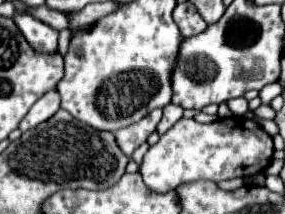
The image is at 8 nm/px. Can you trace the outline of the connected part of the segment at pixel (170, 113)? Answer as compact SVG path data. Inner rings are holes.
M167 105L167 107L163 109L163 117L161 117L159 125L157 125L159 135L163 135L167 129L171 129L181 117L183 117L183 109L179 109L177 105Z

